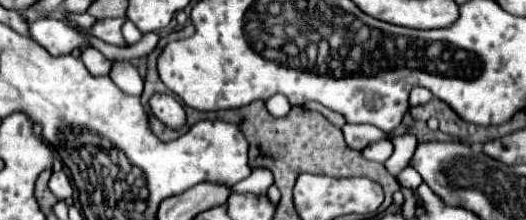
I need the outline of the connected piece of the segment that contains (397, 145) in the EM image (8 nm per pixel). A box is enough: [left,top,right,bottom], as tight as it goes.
[384,133,418,177]

